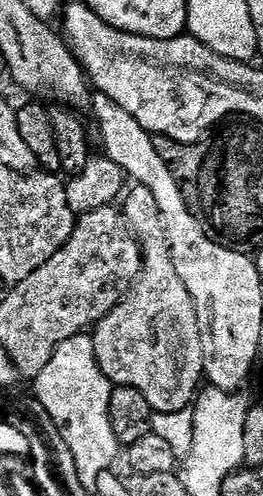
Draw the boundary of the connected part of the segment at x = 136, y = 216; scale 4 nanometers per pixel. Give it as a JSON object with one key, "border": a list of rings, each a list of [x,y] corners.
{"border":[[[136,184],[127,191],[127,198],[128,203],[122,206],[122,210],[128,219],[128,225],[133,227],[138,235],[138,241],[143,249],[144,272],[136,283],[134,292],[119,302],[101,322],[96,323],[91,337],[98,364],[105,376],[112,381],[113,387],[138,388],[138,392],[142,392],[142,396],[150,400],[153,412],[165,414],[187,410],[197,401],[198,391],[205,381],[204,349],[194,300],[190,292],[186,292],[186,284],[182,284],[174,268],[168,233],[164,227],[162,212],[158,210],[158,200],[154,200],[154,192],[150,192],[150,188]]]}

